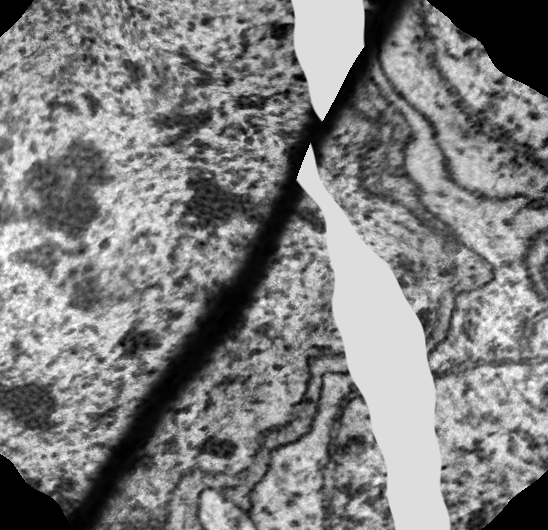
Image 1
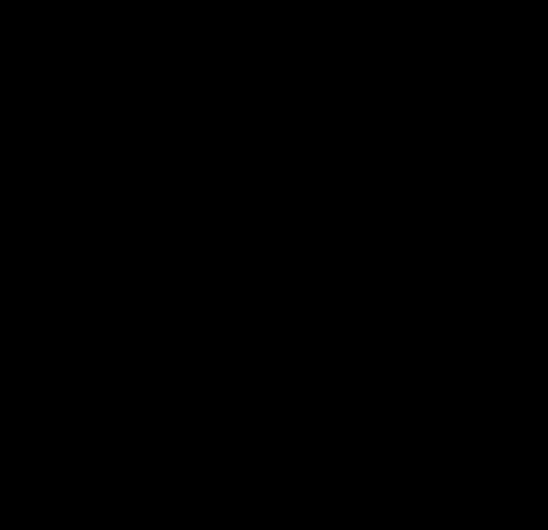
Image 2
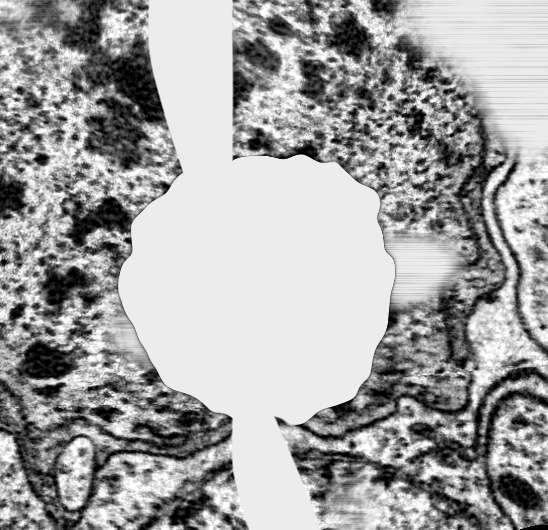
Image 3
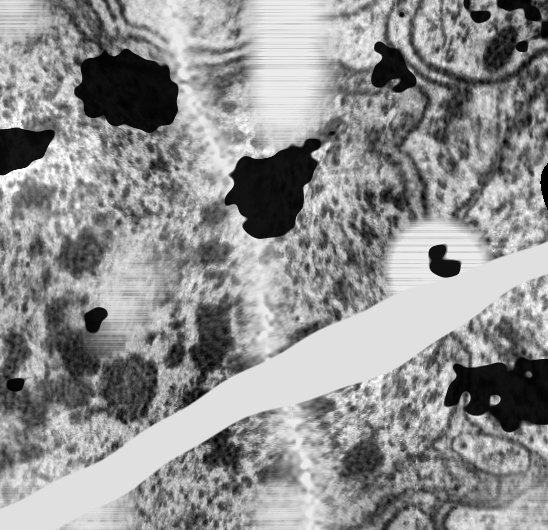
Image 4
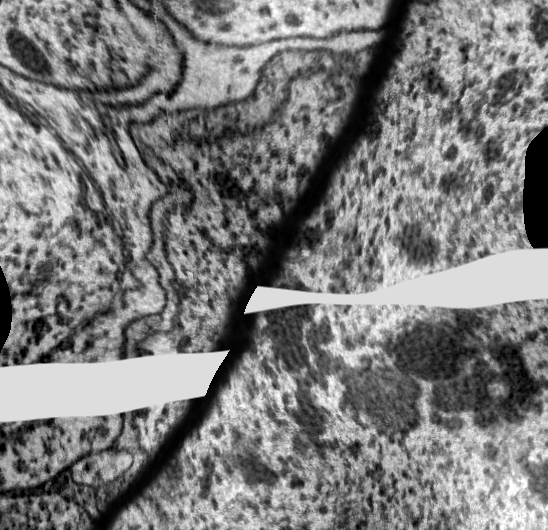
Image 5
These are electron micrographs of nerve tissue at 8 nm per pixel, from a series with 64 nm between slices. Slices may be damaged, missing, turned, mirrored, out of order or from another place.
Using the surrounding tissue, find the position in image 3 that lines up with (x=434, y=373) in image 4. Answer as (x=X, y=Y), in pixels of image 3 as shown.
(x=174, y=417)

